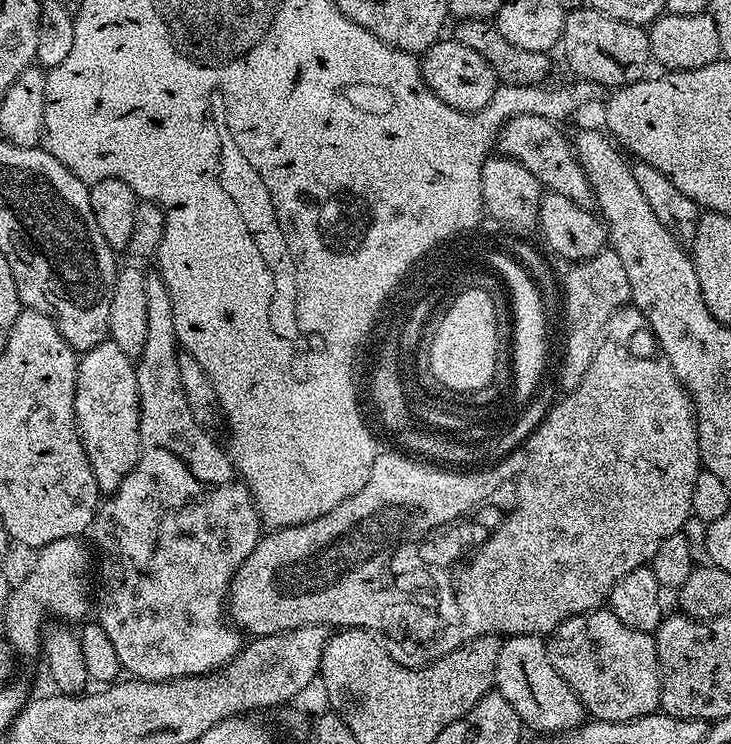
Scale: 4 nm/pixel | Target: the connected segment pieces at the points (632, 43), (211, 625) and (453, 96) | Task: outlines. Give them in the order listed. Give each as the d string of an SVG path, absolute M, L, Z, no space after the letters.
M596 8L571 9L564 17L564 33L560 36L564 60L573 77L599 84L601 89L615 90L645 79L644 72L652 60L647 31L641 25L610 18Z
M145 271L146 278L146 346L142 354L135 361L136 377L138 378L138 394L140 395L140 457L130 472L121 482L119 490L111 493L96 510L96 517L92 519L90 536L96 539L100 547L98 552L98 583L94 588L94 616L106 630L114 650L118 654L121 669L129 677L137 680L181 680L184 676L207 676L223 669L235 656L240 653L242 641L241 633L226 619L226 605L228 603L228 588L232 584L234 574L246 558L254 550L262 535L260 515L248 487L240 479L232 457L215 444L213 437L194 422L194 414L190 414L190 405L186 402L186 390L182 390L182 377L178 371L176 357L178 345L174 330L174 306L170 306L170 292L166 290L166 282L162 282L159 271Z
M455 38L437 40L422 53L419 61L426 86L430 86L430 90L434 90L434 94L438 94L446 106L454 106L454 110L480 112L496 97L498 81L494 70L490 70L490 62L486 62L482 54L470 50L470 46L462 46L462 42Z

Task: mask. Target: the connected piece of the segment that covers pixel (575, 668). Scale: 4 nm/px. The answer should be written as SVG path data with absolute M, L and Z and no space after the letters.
M601 606L595 612L585 612L583 616L570 616L547 637L546 643L554 670L558 670L570 690L574 690L589 717L597 720L633 720L659 709L660 667L655 635L618 622L611 610Z

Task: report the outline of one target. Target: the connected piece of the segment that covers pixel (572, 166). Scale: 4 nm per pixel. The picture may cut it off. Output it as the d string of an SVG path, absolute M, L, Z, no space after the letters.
M522 114L510 118L502 125L494 144L499 155L508 156L526 166L526 170L530 170L530 174L534 174L534 178L538 178L538 182L547 191L562 194L562 198L570 198L574 206L591 209L596 203L596 195L592 193L590 182L578 162L573 141L569 137L567 140L560 133L560 128L557 121L547 120L538 114Z

